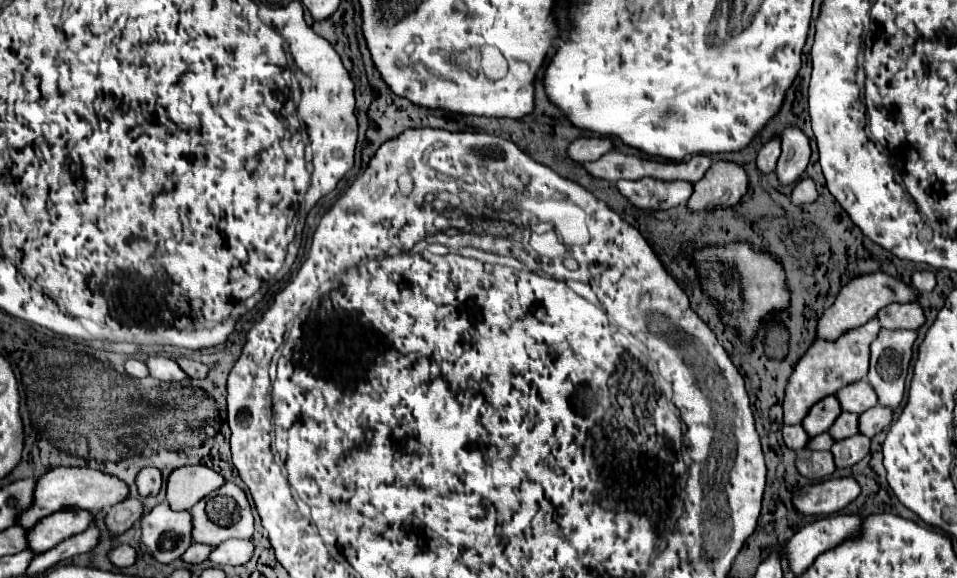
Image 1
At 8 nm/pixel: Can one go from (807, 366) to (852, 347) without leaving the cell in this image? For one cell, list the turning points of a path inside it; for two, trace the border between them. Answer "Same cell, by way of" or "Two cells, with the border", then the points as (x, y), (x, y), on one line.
Same cell, by way of (829, 353)

